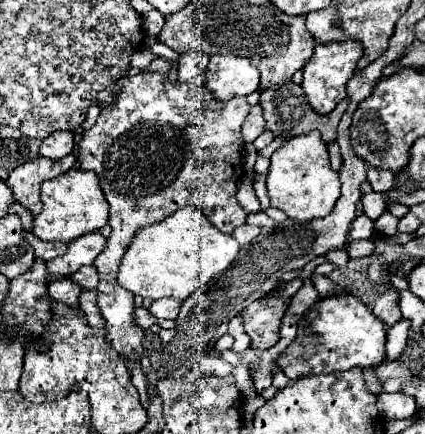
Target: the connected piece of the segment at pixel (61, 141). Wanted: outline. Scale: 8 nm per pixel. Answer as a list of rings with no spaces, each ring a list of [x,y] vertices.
[[[69,130],[53,132],[39,146],[39,154],[45,158],[51,158],[51,160],[59,160],[59,158],[67,156],[71,150],[73,150],[73,132],[69,132]]]

